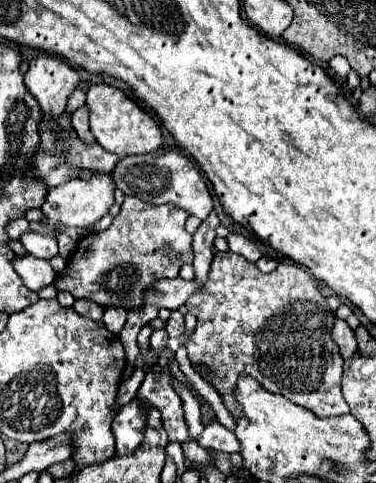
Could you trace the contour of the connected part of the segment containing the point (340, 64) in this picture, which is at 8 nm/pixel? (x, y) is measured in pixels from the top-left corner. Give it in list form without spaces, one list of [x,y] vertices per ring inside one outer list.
[[[332,58],[332,60],[328,62],[328,66],[330,66],[330,72],[332,72],[332,78],[334,78],[336,82],[344,84],[344,82],[346,82],[346,76],[348,76],[348,72],[350,72],[348,60],[346,60],[346,58]]]

